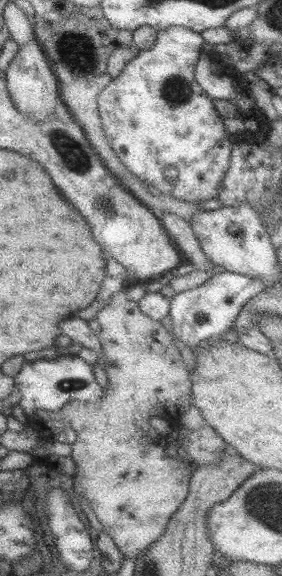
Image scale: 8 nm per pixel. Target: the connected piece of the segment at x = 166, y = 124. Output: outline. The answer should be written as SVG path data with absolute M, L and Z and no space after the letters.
M170 26L166 29L158 30L155 44L147 50L139 50L138 55L131 59L122 70L122 73L115 77L102 91L97 99L97 109L100 111L100 118L103 125L103 131L108 139L108 143L120 161L136 175L142 182L156 187L160 193L177 197L178 199L198 203L207 199L212 199L220 193L220 183L226 177L230 160L232 160L232 145L234 145L234 135L226 131L225 119L220 116L218 110L212 104L212 98L203 90L203 87L195 78L195 67L199 63L199 57L202 52L202 45L205 39L201 33L193 32L185 27Z

